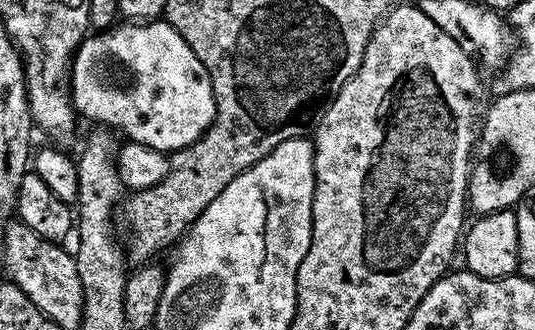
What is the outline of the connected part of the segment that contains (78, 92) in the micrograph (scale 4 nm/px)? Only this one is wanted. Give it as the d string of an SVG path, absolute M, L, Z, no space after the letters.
M164 19L121 23L125 24L118 28L109 28L106 32L94 31L86 35L78 46L71 69L74 109L80 115L82 112L87 119L94 120L94 125L104 126L118 133L126 132L129 135L126 137L132 143L146 144L156 152L172 154L191 146L213 125L217 113L211 78L203 62L195 58L191 46L187 46L187 42L183 42L181 35L166 24Z

